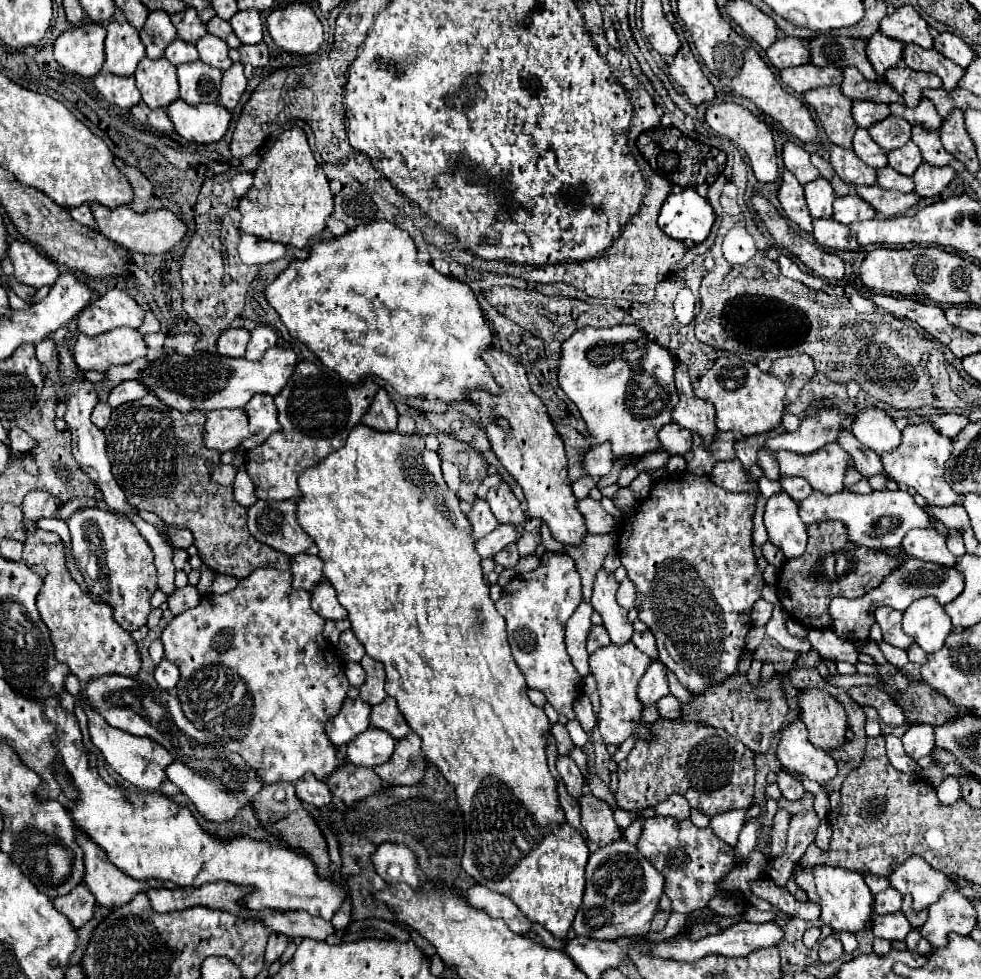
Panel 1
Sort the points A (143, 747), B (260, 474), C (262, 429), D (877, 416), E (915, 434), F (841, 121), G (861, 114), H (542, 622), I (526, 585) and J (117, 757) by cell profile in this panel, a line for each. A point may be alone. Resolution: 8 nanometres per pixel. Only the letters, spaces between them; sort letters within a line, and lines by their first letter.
A J
B
C
D
E
F
G
H I

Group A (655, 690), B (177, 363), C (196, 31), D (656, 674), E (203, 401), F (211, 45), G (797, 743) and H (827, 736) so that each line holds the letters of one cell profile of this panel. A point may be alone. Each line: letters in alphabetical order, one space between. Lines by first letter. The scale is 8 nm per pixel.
A D
B E
C
F
G
H

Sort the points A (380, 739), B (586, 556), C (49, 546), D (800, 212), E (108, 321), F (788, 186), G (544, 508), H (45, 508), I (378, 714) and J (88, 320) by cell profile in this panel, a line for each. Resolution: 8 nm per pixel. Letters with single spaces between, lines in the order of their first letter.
A
B
C
D F
E J
G
H
I

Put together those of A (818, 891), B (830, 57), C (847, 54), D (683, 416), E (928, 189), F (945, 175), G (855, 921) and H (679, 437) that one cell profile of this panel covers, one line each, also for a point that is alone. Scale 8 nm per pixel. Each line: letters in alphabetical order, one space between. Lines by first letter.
A G
B C
D
E F
H

